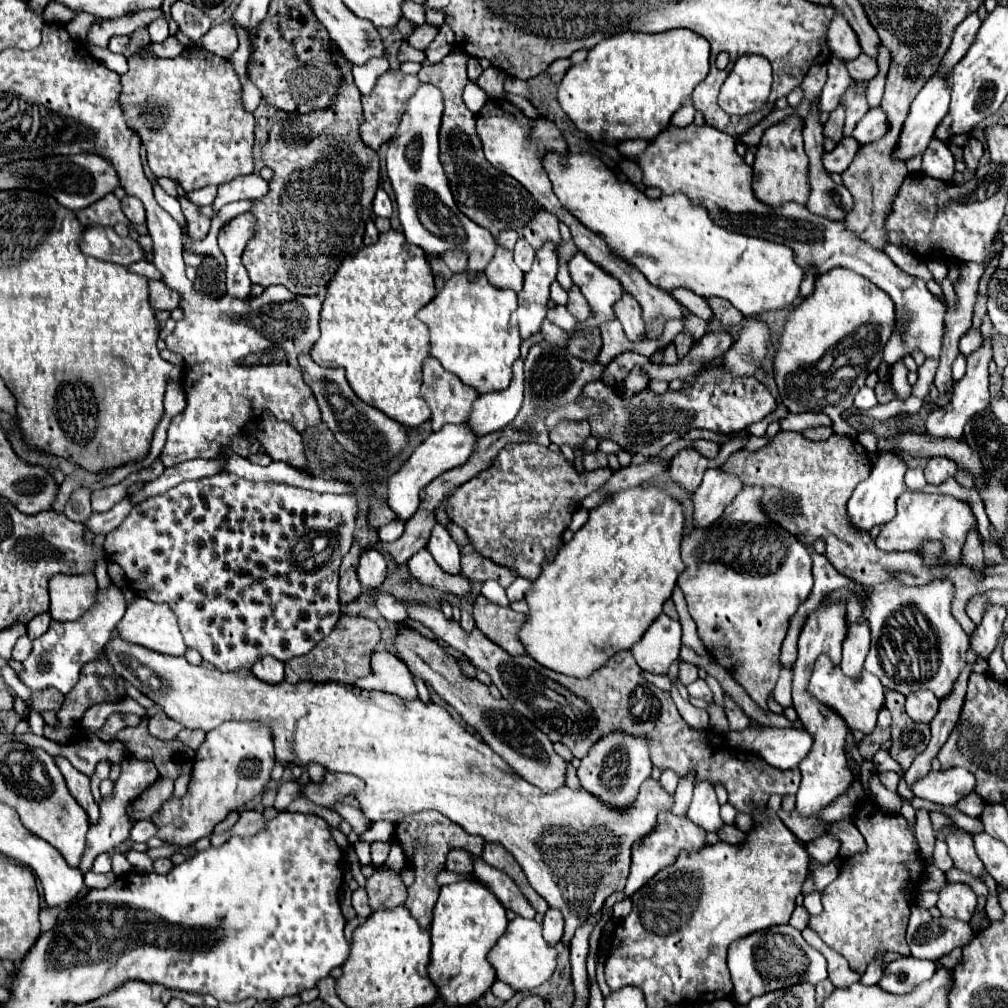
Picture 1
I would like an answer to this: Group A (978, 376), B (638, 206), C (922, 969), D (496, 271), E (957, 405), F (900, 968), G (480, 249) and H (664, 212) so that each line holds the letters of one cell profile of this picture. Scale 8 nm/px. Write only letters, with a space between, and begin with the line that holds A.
A E
B H
C F
D
G

